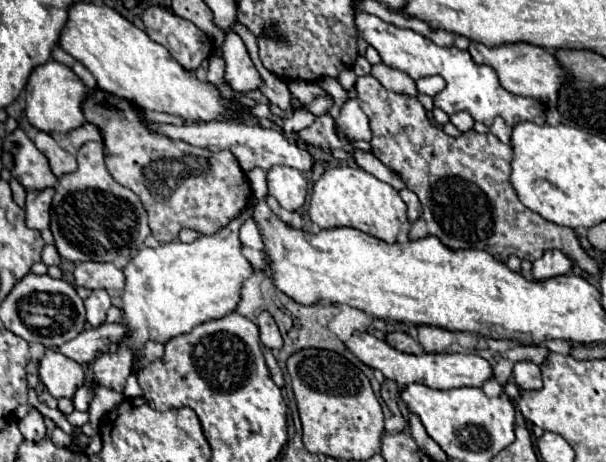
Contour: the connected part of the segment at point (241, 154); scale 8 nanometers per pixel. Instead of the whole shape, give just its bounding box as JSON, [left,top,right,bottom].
[149,122,325,172]

